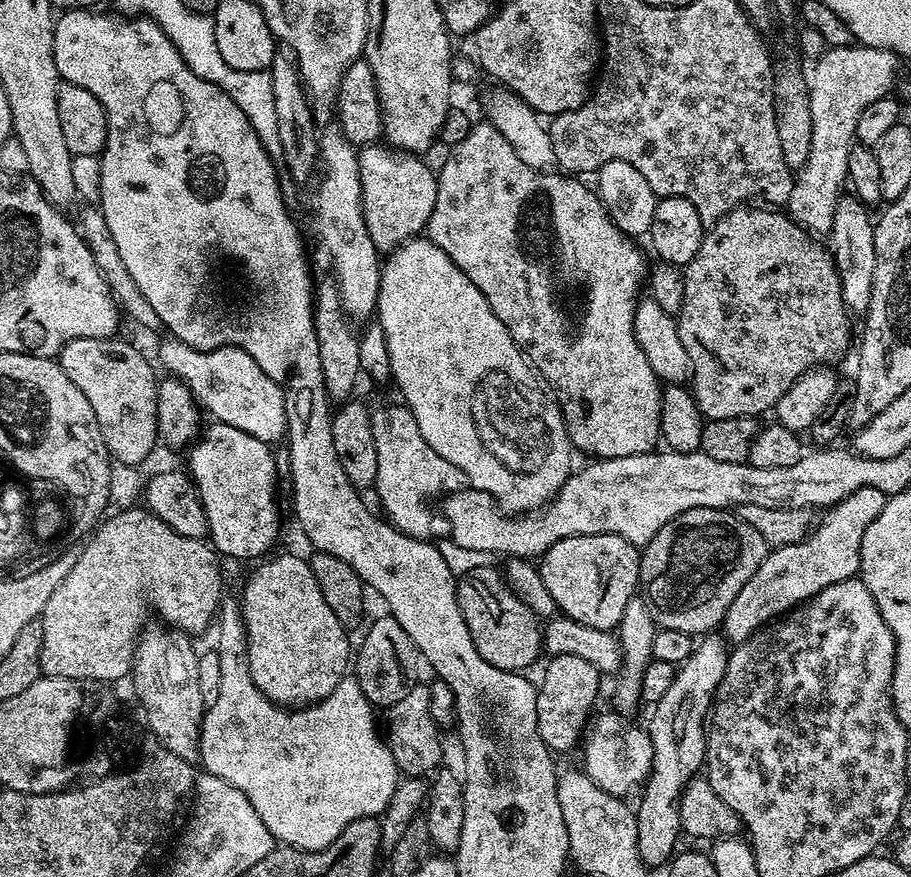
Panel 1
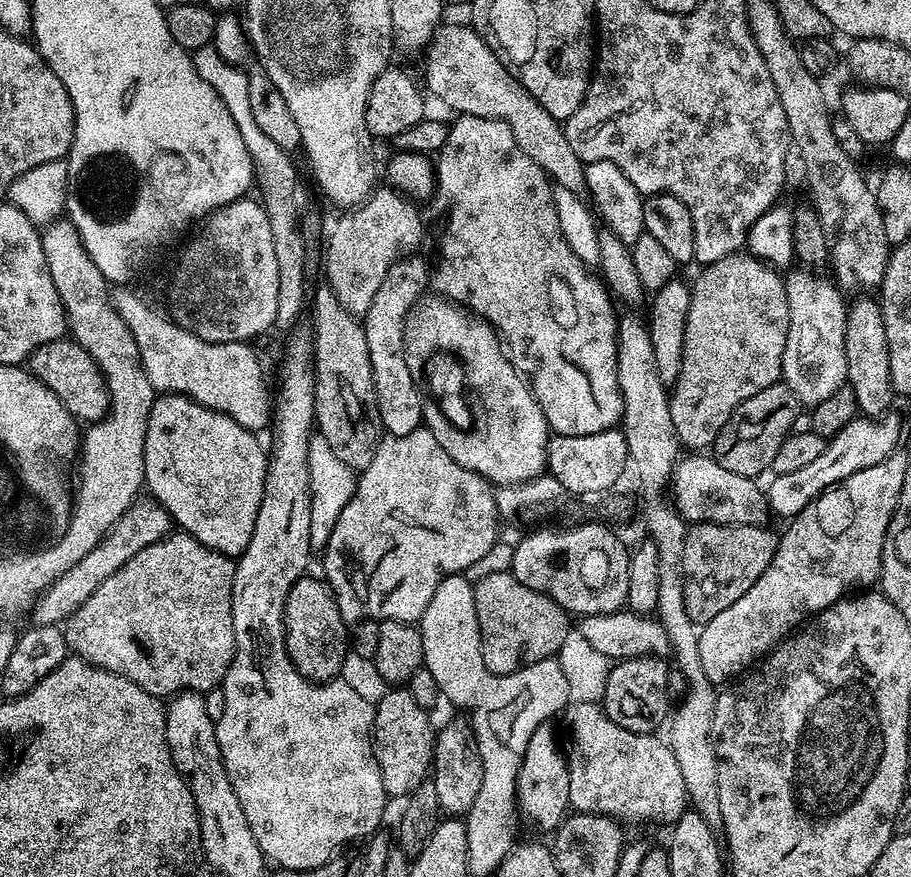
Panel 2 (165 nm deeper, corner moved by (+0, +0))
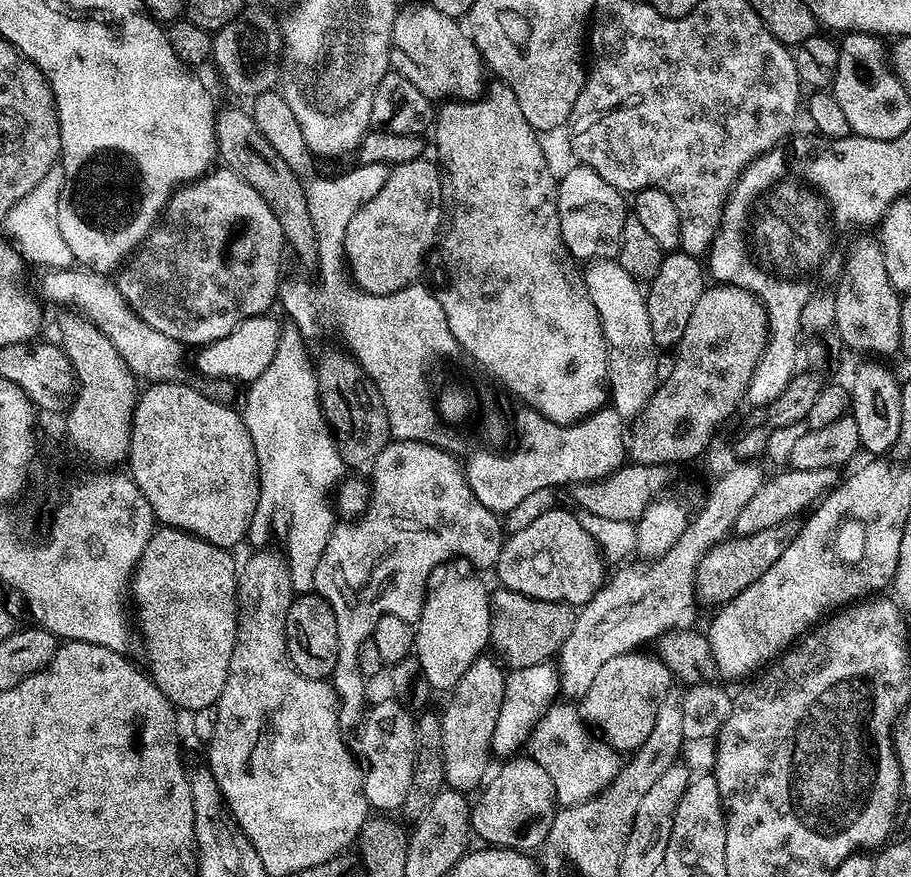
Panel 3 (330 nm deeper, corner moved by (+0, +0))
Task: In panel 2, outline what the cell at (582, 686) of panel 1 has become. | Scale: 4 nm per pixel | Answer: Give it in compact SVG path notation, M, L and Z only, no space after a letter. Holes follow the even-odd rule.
M544 721L530 736L523 754L522 766L516 779L516 798L519 813L540 829L553 831L559 827L569 809L569 770L565 753L560 752L551 721Z

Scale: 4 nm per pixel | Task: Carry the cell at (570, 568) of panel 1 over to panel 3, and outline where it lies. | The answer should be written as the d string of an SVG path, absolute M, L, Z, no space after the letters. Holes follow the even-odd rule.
M552 508L505 539L494 569L503 587L535 600L560 600L573 606L589 604L605 582L606 561L594 538L582 526L579 515L572 512Z

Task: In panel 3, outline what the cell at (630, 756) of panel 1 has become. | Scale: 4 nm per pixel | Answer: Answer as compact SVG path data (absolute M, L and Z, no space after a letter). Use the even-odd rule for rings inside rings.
M553 703L546 715L533 726L526 739L526 752L550 774L557 805L567 806L597 796L619 774L622 756L610 747L607 740L590 731L575 703L560 703Z

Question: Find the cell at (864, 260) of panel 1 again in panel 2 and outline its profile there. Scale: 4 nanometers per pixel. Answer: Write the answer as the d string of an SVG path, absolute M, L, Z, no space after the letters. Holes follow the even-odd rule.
M872 297L860 298L848 307L846 334L847 383L854 390L857 409L865 417L879 418L889 411L894 399L890 382L889 348L886 342L885 326L881 322L879 303Z

